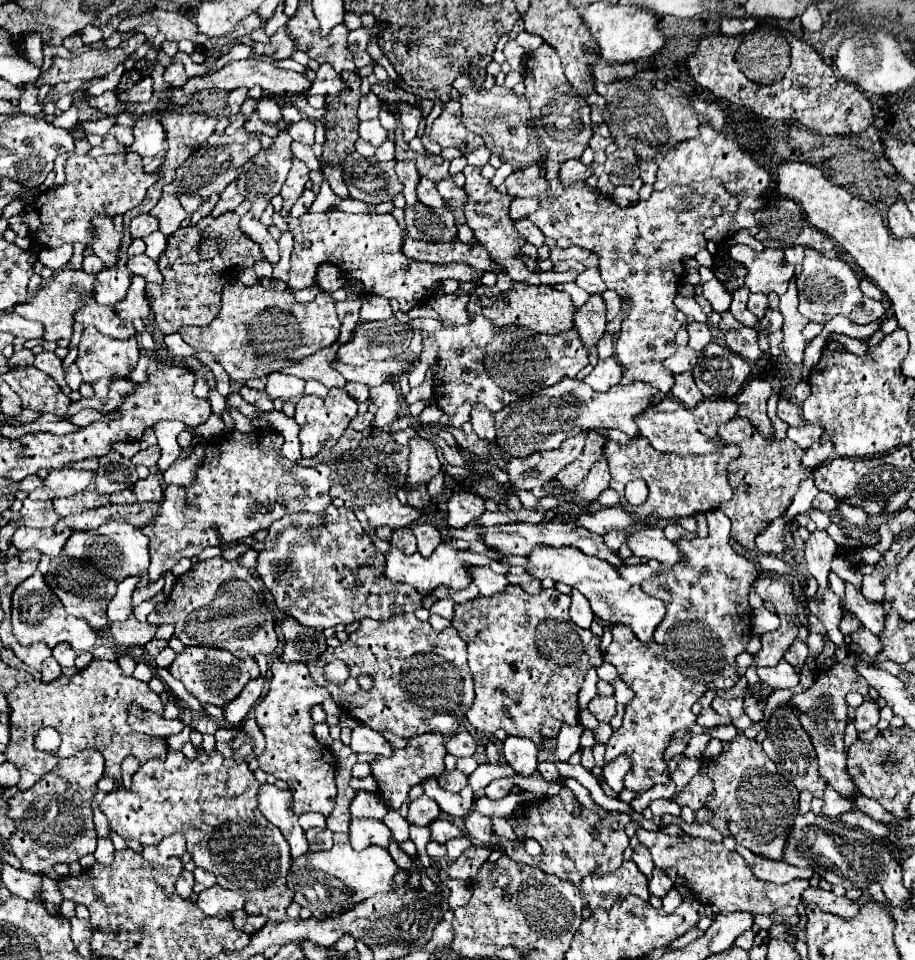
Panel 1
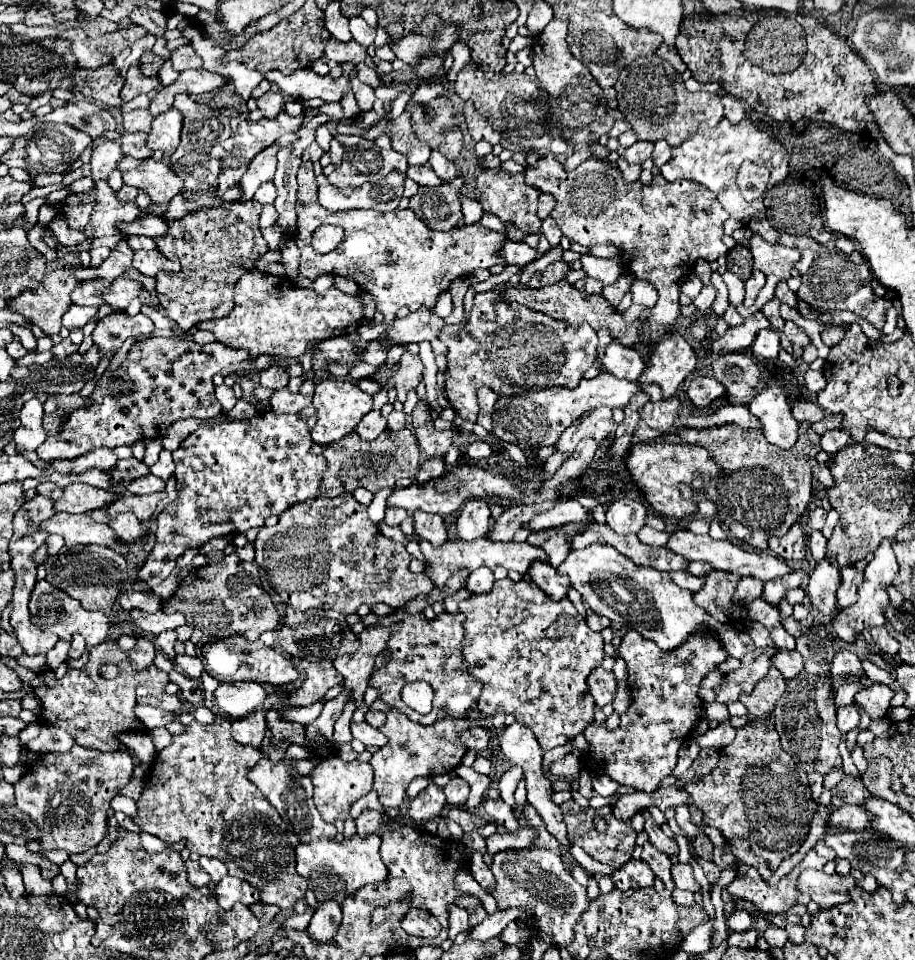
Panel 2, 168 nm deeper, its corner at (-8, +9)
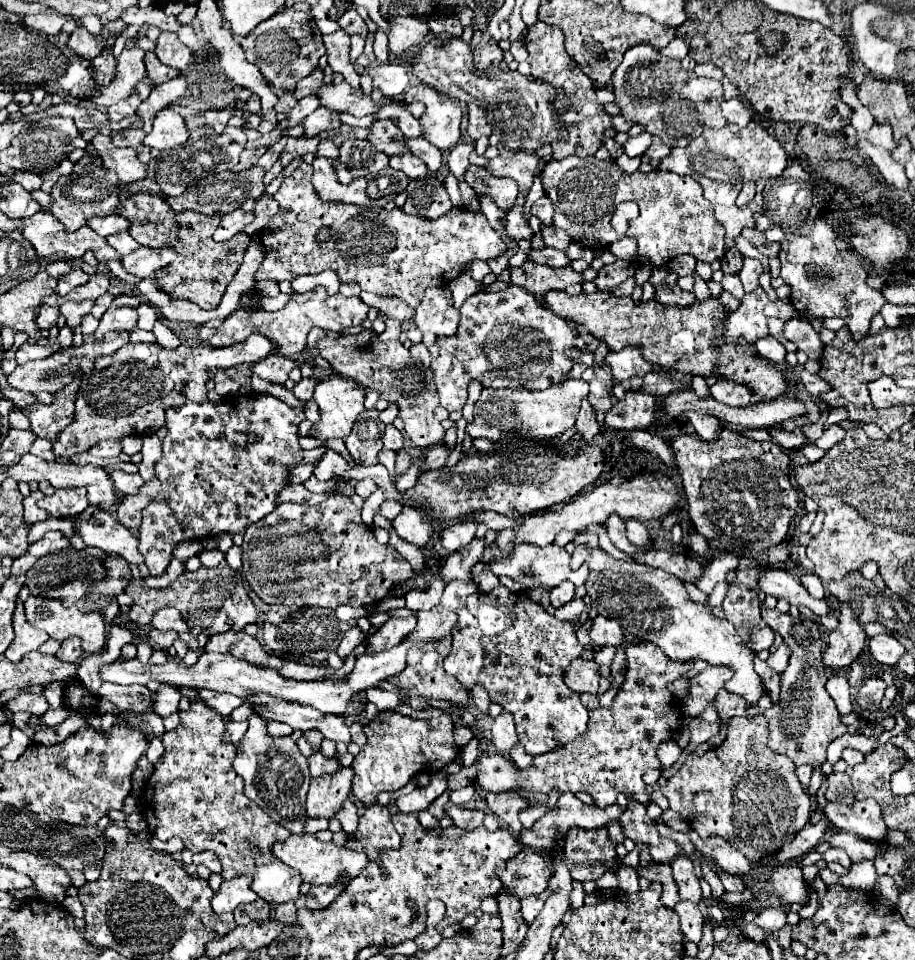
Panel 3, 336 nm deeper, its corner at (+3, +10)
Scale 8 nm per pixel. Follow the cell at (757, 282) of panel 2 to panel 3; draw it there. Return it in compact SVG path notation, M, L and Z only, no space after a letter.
M744 258L744 266L740 270L740 280L742 280L742 286L746 292L752 292L758 288L758 276L762 274L762 264L760 260L754 260L754 258Z

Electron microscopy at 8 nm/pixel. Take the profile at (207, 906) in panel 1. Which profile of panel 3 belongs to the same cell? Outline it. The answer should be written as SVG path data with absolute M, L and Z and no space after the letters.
M238 876L234 880L222 882L220 890L212 898L212 910L216 914L234 912L236 906L240 906L244 902L258 900L258 896L252 892L250 884L252 884L252 878L250 876Z

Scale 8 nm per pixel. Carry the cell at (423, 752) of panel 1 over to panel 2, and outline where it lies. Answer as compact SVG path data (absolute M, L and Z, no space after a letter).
M389 711L387 721L379 727L379 731L387 737L387 745L381 747L371 759L369 765L375 771L375 785L373 789L379 795L383 807L399 807L405 797L407 785L415 777L435 777L451 773L457 765L461 765L467 747L461 743L461 731L469 727L465 717L445 717L435 721L433 725L425 727L413 723L407 715L399 711Z

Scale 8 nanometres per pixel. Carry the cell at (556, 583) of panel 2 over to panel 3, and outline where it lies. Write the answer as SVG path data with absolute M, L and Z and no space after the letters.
M564 580L564 584L552 588L550 594L552 594L552 606L558 608L558 606L562 606L562 604L566 604L566 602L570 602L574 598L574 584Z

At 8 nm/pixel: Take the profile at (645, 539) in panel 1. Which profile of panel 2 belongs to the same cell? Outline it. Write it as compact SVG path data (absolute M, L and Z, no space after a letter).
M675 531L671 533L669 537L669 543L667 547L679 555L683 555L685 559L689 561L709 561L715 569L719 571L731 571L731 573L737 573L741 577L755 577L759 581L771 581L771 579L779 579L779 577L785 577L787 573L793 573L793 569L781 559L781 557L775 557L775 555L769 555L769 553L759 553L759 551L753 551L753 549L743 549L731 541L715 541L711 539L709 535L693 535L691 531Z

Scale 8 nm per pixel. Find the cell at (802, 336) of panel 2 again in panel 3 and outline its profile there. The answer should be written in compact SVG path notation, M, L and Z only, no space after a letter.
M796 316L796 318L792 318L792 320L786 322L784 336L790 342L794 342L798 346L798 350L802 350L804 354L808 354L810 360L818 360L820 358L824 344L822 344L820 336L816 334L816 330L802 316Z

